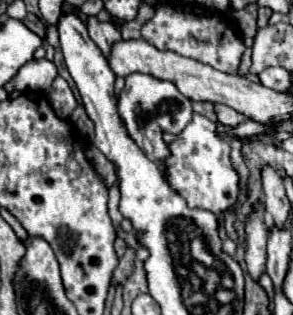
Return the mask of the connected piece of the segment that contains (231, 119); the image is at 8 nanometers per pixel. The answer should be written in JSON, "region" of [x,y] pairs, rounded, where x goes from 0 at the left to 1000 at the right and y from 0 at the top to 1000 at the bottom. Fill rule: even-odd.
{"region":[[[737,330],[737,362],[744,362],[744,381],[751,381],[758,394],[771,394],[771,400],[805,400],[805,394],[846,381],[840,368],[826,368],[819,356],[805,356],[799,343],[765,337],[765,330]]]}

